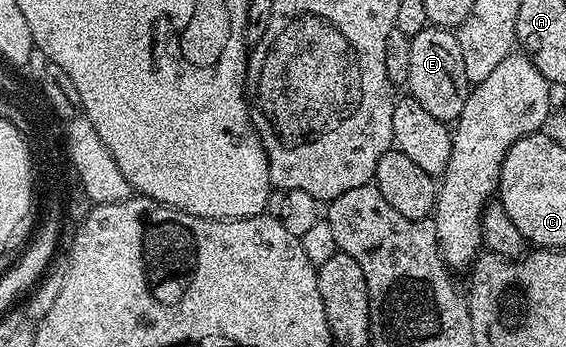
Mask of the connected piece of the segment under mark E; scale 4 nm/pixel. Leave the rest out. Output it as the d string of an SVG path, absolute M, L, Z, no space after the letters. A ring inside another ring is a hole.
M427 26L421 33L410 36L409 77L406 86L411 87L410 98L421 101L421 106L442 123L450 124L459 118L469 84L465 77L465 64L461 62L461 45L454 30L445 27Z

